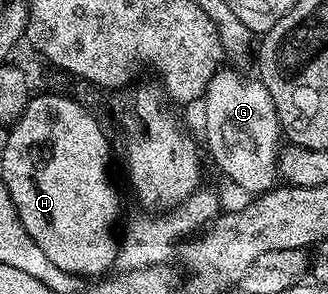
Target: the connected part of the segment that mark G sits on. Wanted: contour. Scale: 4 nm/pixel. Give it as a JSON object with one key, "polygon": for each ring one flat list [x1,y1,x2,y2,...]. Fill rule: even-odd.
{"polygon":[[222,68,214,74,208,88,205,89,204,102,205,142,203,138,203,146,207,154,209,149,214,164,239,189,246,190,249,196,266,194,268,190,272,190,279,182,279,155,283,149,283,131,279,116,275,112,275,104,271,100,271,92,267,92,267,88,260,80,253,79,252,82,251,79,244,78,236,69]]}

